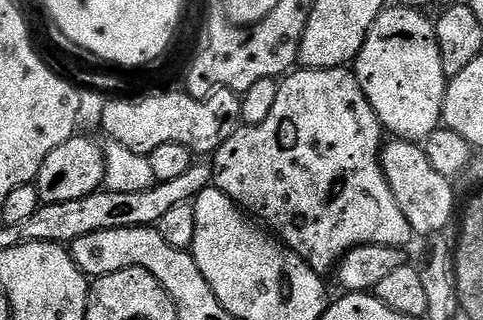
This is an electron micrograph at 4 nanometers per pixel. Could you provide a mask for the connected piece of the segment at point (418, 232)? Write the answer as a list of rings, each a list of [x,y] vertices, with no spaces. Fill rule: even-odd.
[[[391,139],[384,148],[384,167],[386,177],[390,180],[390,188],[394,192],[394,197],[398,200],[403,214],[408,218],[411,233],[415,237],[423,236],[429,238],[435,234],[445,233],[446,227],[456,220],[456,204],[454,208],[454,188],[451,177],[438,173],[432,167],[432,162],[428,162],[425,147],[419,146],[412,140]]]

